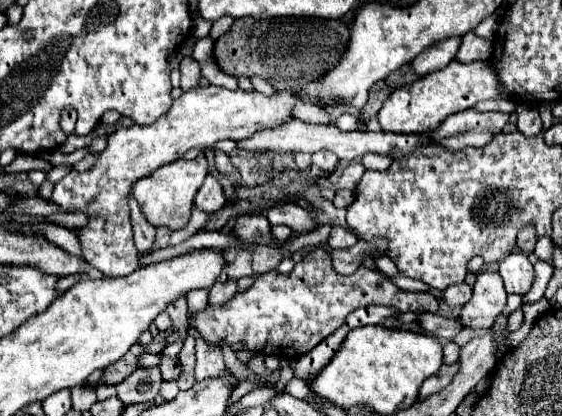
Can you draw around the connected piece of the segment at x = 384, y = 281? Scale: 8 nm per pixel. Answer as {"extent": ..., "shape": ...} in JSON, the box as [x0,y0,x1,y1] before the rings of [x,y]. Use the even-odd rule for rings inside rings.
{"extent":[189,247,439,359],"shape":[[[315,247],[295,263],[291,273],[283,275],[273,269],[259,275],[249,289],[239,291],[229,299],[229,303],[223,303],[221,307],[207,305],[205,311],[193,313],[189,317],[189,325],[201,339],[215,347],[227,343],[233,351],[249,349],[259,355],[275,355],[279,359],[299,357],[335,333],[351,311],[367,305],[393,305],[401,313],[417,309],[437,313],[439,309],[439,301],[433,295],[401,291],[389,277],[375,269],[359,267],[353,275],[339,275],[333,269],[329,251]]]}

